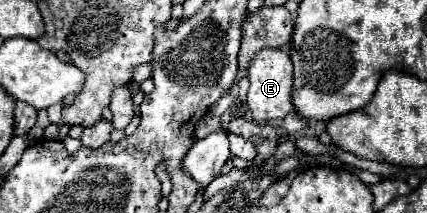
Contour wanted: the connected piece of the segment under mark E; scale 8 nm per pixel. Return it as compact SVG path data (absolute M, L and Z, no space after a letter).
M262 49L258 57L250 63L248 69L248 79L250 79L250 89L248 89L248 109L252 113L252 119L258 123L274 121L274 119L284 119L288 113L292 113L292 83L294 83L294 73L292 73L292 61L286 51L282 49Z

